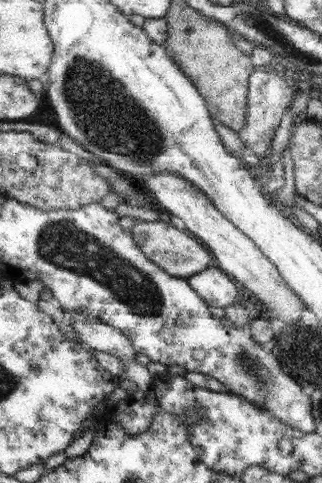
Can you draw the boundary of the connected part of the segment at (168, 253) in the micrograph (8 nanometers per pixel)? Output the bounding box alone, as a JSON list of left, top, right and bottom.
[131,219,215,279]

